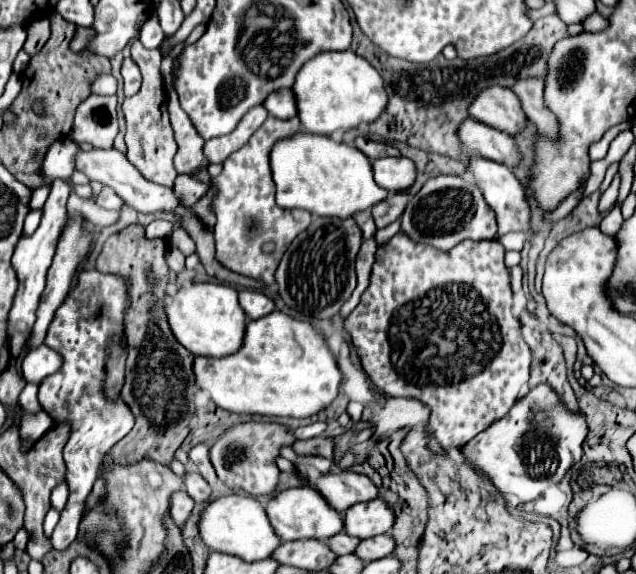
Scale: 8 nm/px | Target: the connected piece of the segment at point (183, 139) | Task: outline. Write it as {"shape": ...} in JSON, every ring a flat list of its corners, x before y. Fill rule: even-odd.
{"shape":[[174,87,170,89,170,95,168,95,168,111,170,111,170,123,174,129,174,137,178,143,174,167,178,173,196,173,204,165,208,165,208,161,202,155,204,139,198,135,198,131,192,125,192,121,188,119,188,115,180,109]]}

